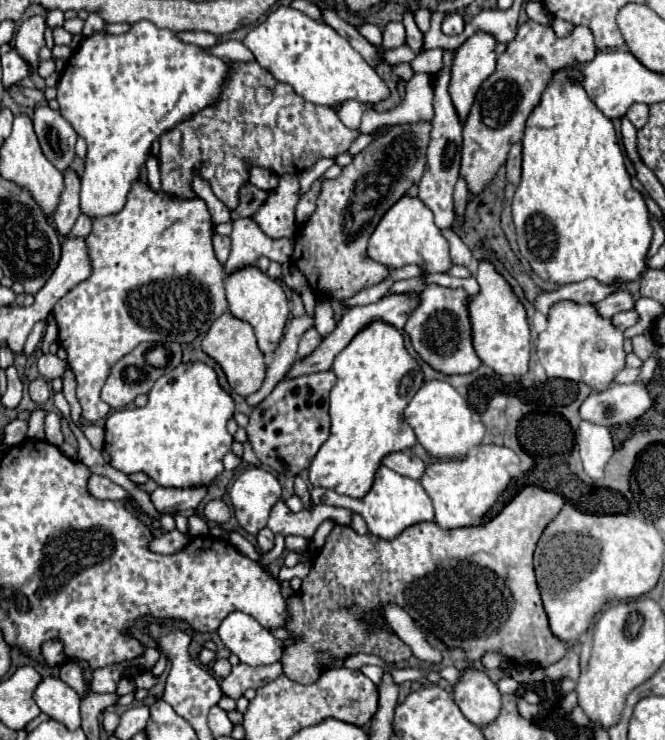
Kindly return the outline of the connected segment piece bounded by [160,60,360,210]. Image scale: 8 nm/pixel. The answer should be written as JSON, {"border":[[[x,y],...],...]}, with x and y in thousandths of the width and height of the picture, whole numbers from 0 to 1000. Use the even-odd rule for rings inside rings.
{"border":[[[385,81],[349,84],[328,138],[304,146],[244,181],[244,257],[259,265],[289,268],[289,227],[298,227],[304,241],[316,246],[319,259],[349,284],[358,273],[358,254],[373,246],[373,222],[409,230],[418,238],[448,235],[472,224],[481,214],[505,214],[517,208],[538,184],[541,176],[520,173],[499,146],[460,138],[436,114],[418,111]],[[391,116],[400,116],[409,124],[409,138],[400,143],[385,138],[385,119]]]}

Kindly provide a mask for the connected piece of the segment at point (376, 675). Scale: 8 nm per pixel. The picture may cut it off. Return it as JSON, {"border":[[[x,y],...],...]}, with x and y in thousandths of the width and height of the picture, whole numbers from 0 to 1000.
{"border":[[[544,900],[541,908],[550,911],[550,914],[562,922],[565,930],[571,930],[571,924],[574,924],[574,914],[577,914],[577,903],[571,903],[571,900]]]}

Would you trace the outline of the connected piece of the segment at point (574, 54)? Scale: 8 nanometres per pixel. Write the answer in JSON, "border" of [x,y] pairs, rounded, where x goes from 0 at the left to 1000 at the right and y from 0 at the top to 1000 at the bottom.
{"border":[[[794,27],[779,35],[776,51],[764,59],[764,68],[749,76],[746,97],[731,105],[716,127],[713,143],[698,165],[698,197],[692,238],[704,249],[707,268],[719,265],[761,222],[767,197],[785,189],[788,165],[812,135],[818,116],[833,95],[860,86],[881,86],[896,76],[893,49],[881,35],[863,35],[863,41],[839,51],[821,32]]]}

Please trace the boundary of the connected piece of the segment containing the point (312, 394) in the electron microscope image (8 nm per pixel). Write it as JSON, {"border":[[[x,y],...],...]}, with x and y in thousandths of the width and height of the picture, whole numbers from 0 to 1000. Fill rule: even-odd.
{"border":[[[499,500],[439,514],[427,511],[427,516],[421,516],[421,522],[415,522],[415,527],[409,527],[409,532],[382,551],[370,584],[379,597],[379,608],[394,627],[427,643],[445,643],[466,630],[469,619],[496,589],[493,532],[502,519],[505,505]]]}

